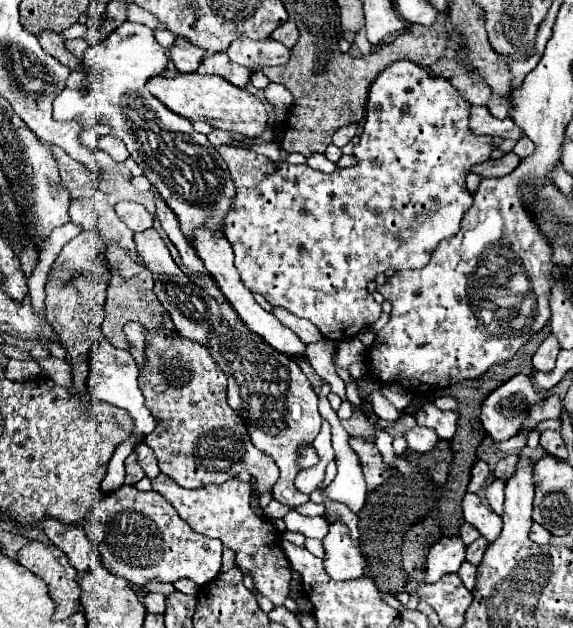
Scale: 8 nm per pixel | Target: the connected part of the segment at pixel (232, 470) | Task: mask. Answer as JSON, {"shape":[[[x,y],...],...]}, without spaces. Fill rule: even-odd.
{"shape":[[[146,333],[146,367],[140,371],[140,385],[144,389],[148,409],[158,419],[156,429],[146,437],[146,445],[154,449],[158,459],[158,467],[162,473],[170,475],[178,485],[186,489],[200,489],[212,483],[224,483],[234,479],[242,469],[246,469],[256,479],[256,493],[262,495],[272,491],[278,481],[280,471],[272,457],[262,453],[252,445],[246,435],[246,427],[236,411],[226,403],[226,375],[220,371],[218,363],[210,355],[210,351],[184,337],[164,337],[164,333]]]}

